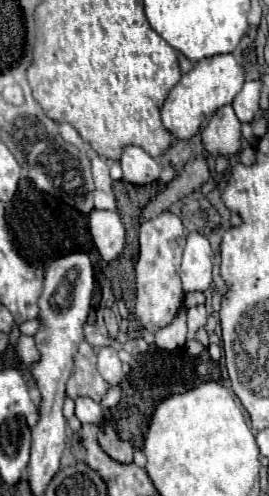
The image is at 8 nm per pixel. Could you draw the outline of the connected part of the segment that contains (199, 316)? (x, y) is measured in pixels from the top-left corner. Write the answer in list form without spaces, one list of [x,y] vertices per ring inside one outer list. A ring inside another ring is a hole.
[[[204,305],[190,307],[188,309],[188,329],[190,331],[198,331],[200,327],[206,325],[206,317],[208,317],[208,311],[206,311]]]

